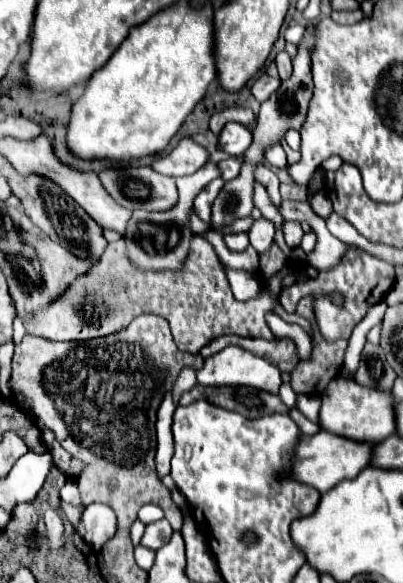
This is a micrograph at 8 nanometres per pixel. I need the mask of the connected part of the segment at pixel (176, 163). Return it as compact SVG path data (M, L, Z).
M184 137L176 149L166 157L152 163L152 169L160 169L164 175L192 175L208 161L208 151L194 143L190 137Z

